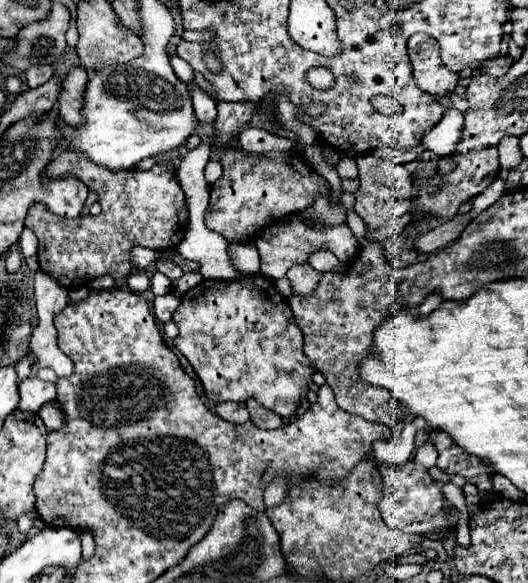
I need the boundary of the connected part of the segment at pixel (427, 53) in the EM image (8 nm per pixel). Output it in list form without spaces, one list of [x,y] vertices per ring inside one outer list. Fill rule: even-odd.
[[[415,33],[409,37],[409,59],[413,67],[413,79],[419,89],[431,95],[445,95],[455,89],[459,75],[451,73],[439,57],[439,45],[433,37],[425,33]]]

